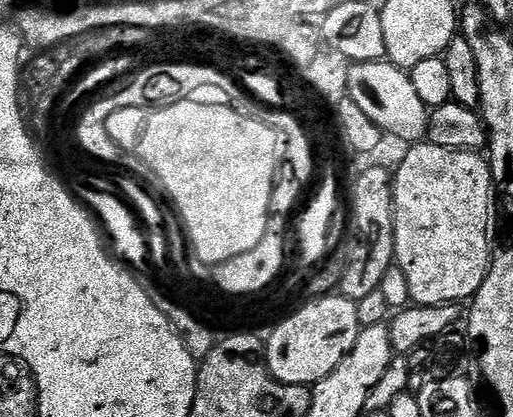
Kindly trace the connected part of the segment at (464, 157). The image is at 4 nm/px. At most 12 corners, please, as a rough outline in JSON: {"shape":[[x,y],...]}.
{"shape":[[415,143],[393,173],[395,260],[416,305],[475,296],[491,166]]}

